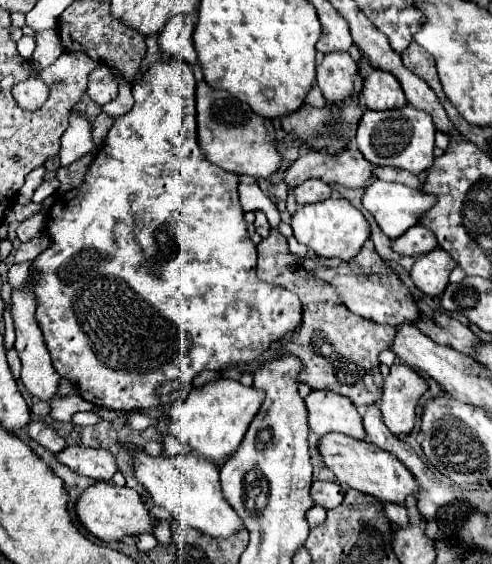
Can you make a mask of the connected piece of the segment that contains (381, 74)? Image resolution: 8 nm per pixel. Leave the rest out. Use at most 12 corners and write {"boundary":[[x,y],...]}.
{"boundary":[[383,69],[363,71],[361,97],[373,111],[407,103],[399,81]]}

